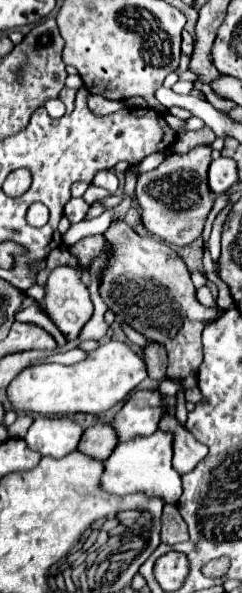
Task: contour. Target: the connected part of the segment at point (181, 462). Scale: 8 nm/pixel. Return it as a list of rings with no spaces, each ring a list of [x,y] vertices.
[[[164,415],[164,419],[160,421],[160,429],[174,433],[174,461],[172,461],[174,469],[180,475],[194,471],[196,465],[206,457],[208,447],[198,443],[190,431],[180,427],[176,417],[172,415]]]

